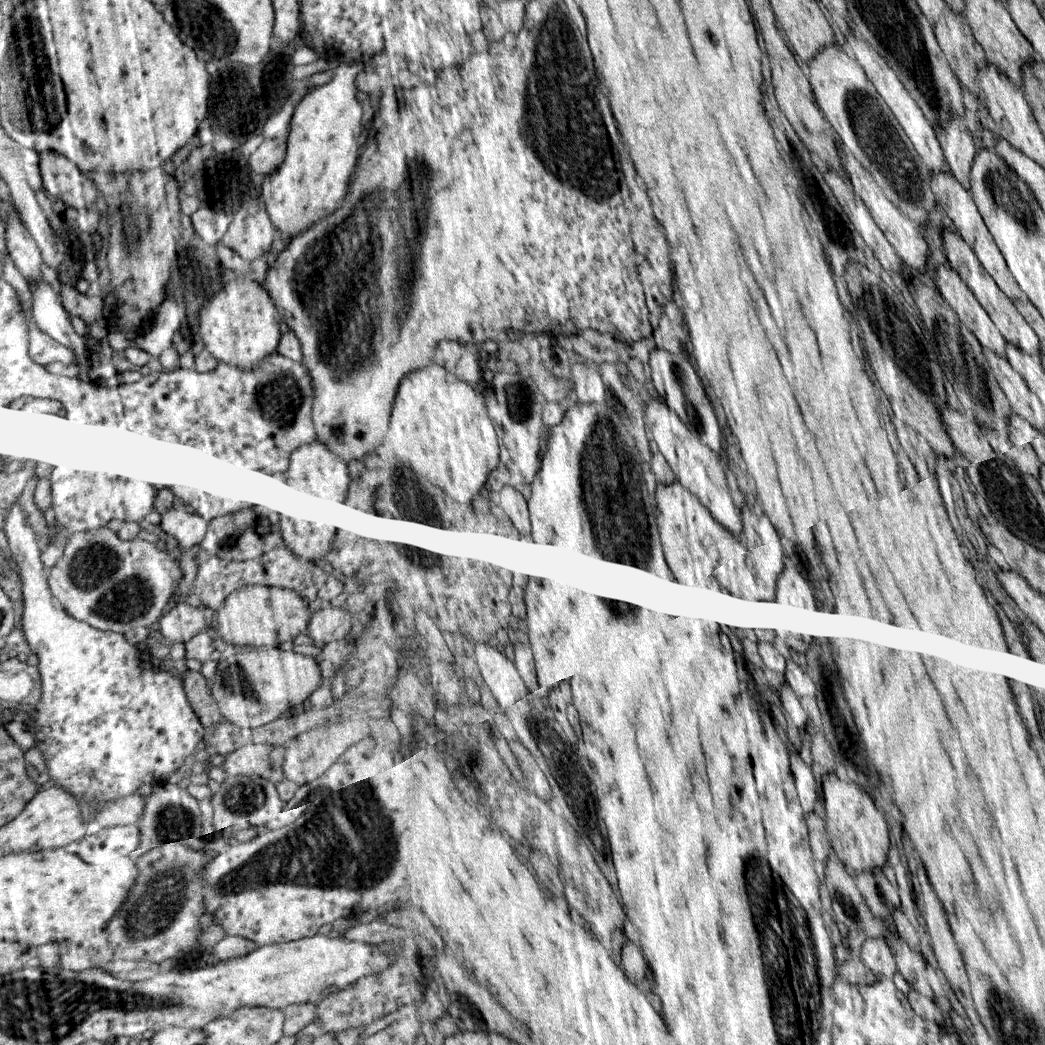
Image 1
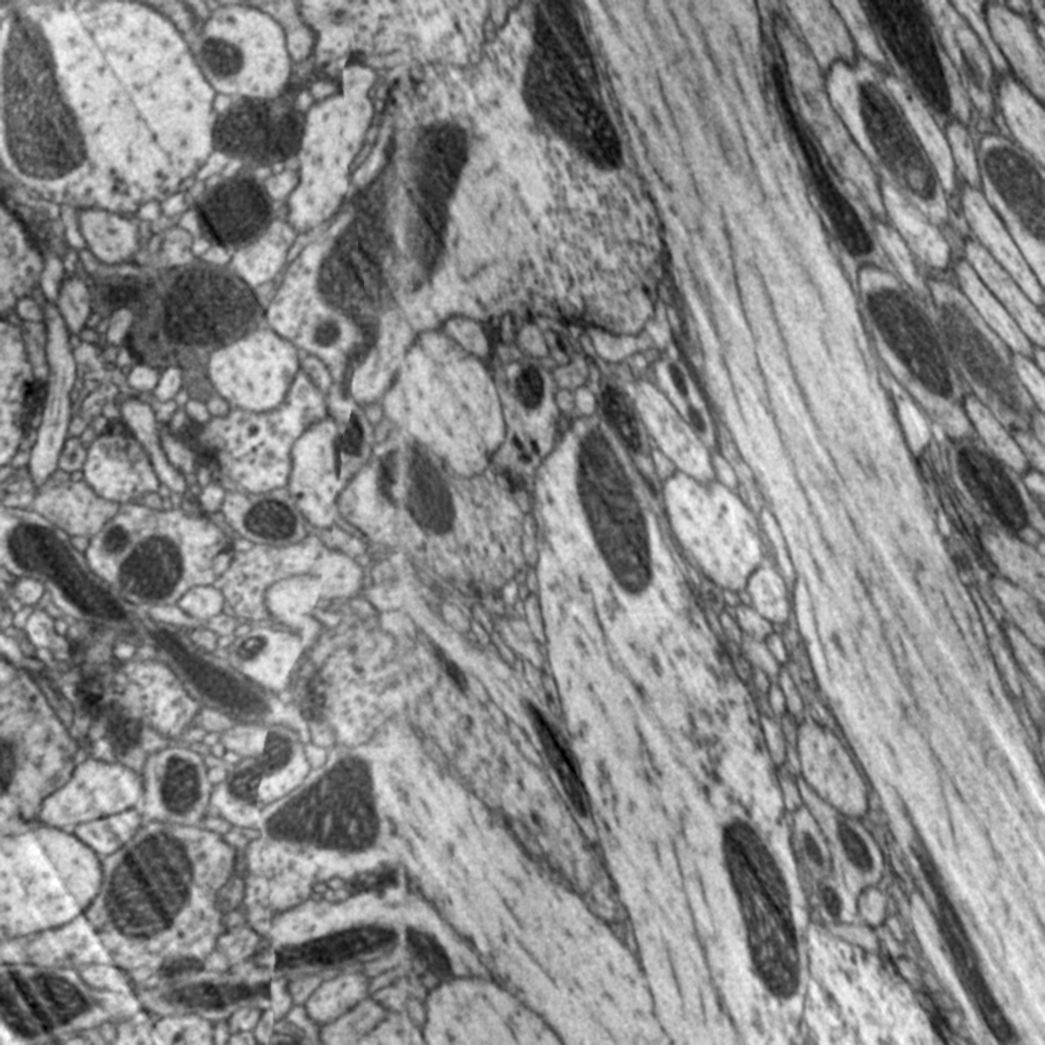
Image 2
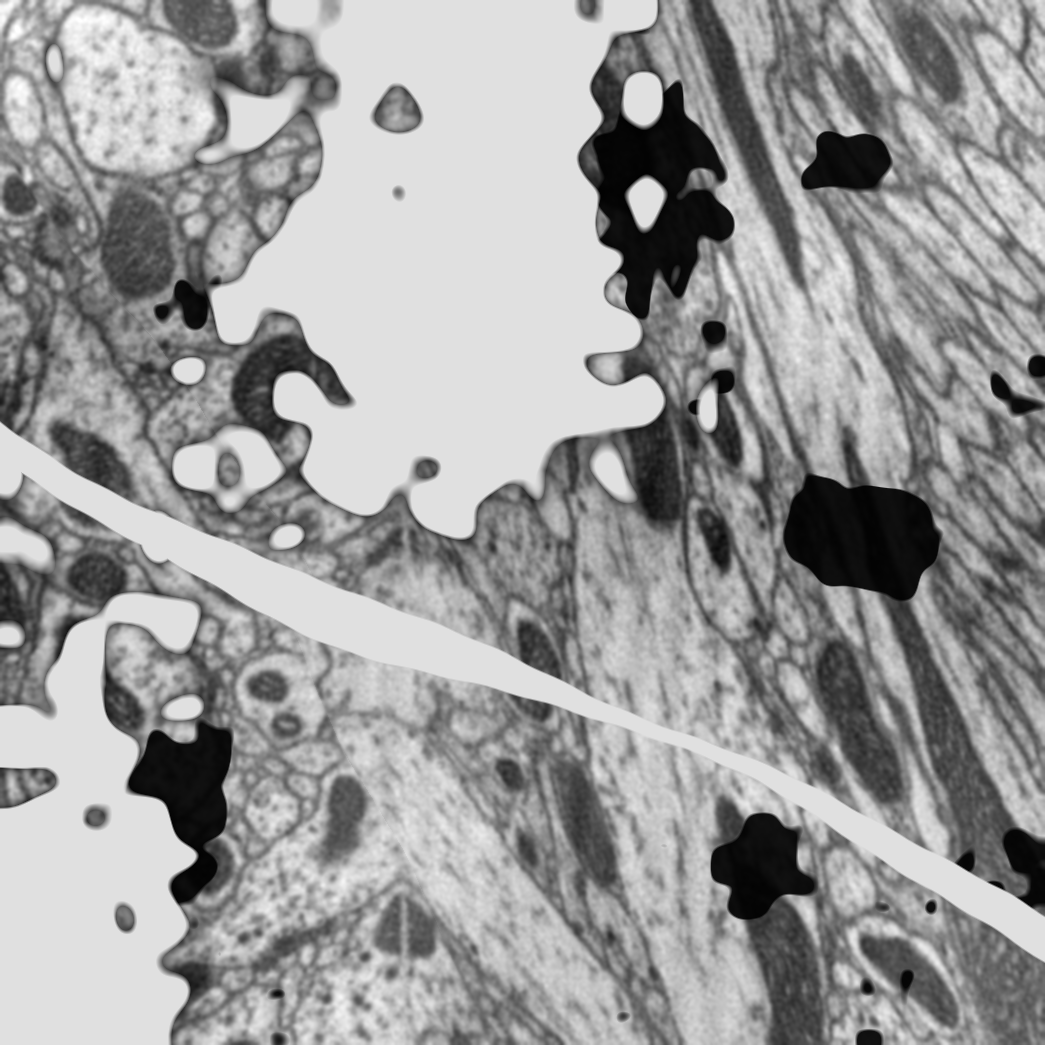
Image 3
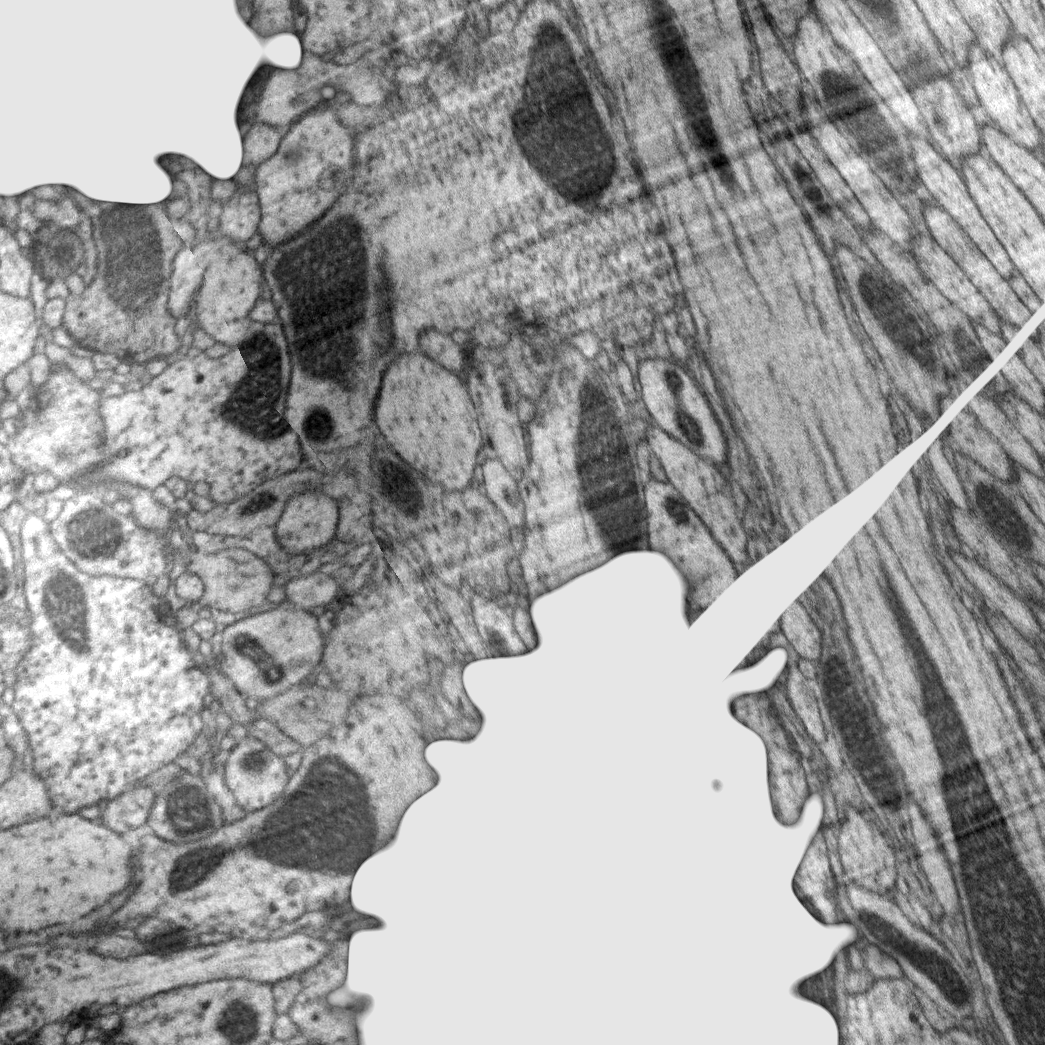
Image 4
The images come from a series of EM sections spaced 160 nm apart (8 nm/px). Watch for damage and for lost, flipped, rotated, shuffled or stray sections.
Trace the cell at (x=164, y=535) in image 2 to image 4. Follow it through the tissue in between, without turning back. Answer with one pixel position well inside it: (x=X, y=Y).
(x=100, y=543)

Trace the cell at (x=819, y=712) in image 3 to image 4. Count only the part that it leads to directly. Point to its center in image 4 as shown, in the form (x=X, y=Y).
(x=804, y=701)

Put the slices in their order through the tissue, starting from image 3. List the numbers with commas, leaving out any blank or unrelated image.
3, 4, 1, 2

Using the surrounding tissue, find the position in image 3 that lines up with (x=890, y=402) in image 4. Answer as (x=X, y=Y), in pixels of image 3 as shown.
(x=903, y=386)

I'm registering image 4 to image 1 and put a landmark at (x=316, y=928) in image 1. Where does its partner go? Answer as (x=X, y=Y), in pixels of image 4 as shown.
(x=301, y=915)

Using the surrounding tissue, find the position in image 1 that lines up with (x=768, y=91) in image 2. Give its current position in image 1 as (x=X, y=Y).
(x=754, y=95)

